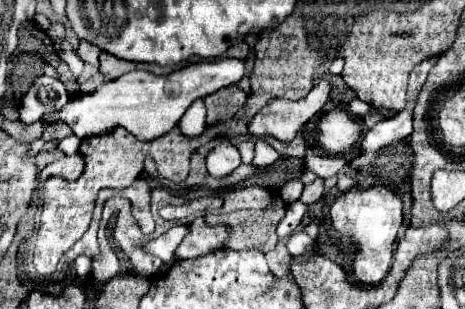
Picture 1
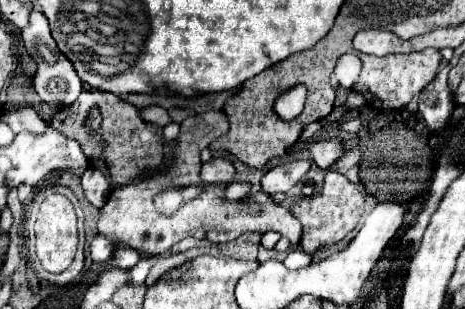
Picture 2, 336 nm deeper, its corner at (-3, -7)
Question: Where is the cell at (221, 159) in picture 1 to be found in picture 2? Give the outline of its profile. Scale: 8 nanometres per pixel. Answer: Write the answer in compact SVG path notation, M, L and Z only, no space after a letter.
M211 158L201 168L201 180L205 184L215 184L215 182L229 184L233 182L233 178L235 178L235 166L225 158Z

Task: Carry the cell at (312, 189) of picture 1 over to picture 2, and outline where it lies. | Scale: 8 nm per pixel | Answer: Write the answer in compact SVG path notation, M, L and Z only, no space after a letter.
M231 182L227 188L225 188L225 198L227 200L239 200L243 198L243 194L249 190L249 184L241 184L241 182Z

